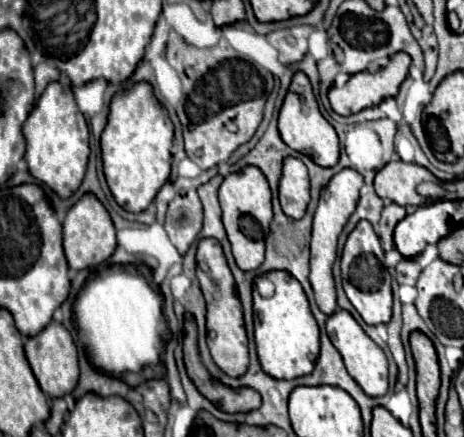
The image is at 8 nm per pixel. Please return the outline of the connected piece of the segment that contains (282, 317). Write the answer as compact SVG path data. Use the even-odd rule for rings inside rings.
M269 271L265 277L275 285L273 297L265 299L253 289L254 340L261 367L275 379L309 375L319 357L319 327L309 309L305 291L287 271Z

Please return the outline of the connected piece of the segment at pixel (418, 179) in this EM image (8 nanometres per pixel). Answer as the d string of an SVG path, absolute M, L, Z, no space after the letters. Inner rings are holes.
M389 161L375 175L375 191L379 197L389 199L401 207L405 205L423 205L425 197L419 195L417 185L423 181L437 183L435 175L421 165L405 161Z

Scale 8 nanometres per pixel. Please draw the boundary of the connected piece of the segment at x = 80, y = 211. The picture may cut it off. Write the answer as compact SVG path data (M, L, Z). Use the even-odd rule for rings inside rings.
M83 195L83 199L69 209L63 221L63 249L65 249L65 259L69 267L75 271L97 267L113 255L115 247L117 247L115 227L111 223L109 213L105 211L105 207L97 197Z

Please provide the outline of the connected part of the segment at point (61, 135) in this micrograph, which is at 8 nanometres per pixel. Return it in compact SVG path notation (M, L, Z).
M49 83L41 99L35 103L35 109L29 113L23 135L29 173L53 189L61 199L71 197L83 181L89 157L89 129L83 113L77 109L73 93L65 91L59 83Z

